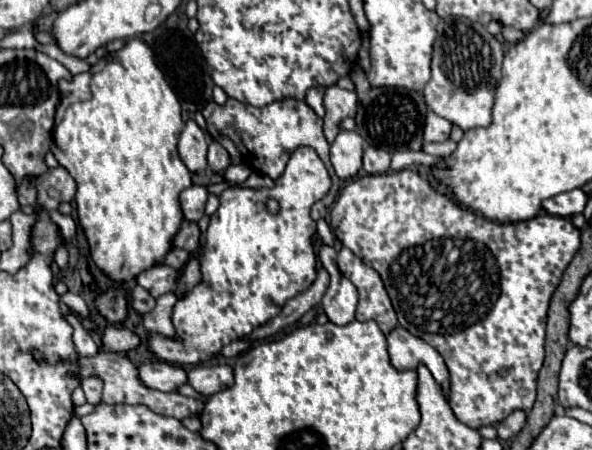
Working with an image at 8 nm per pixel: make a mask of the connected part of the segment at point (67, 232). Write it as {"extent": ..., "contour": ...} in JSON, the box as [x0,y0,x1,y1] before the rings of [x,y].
{"extent":[51,211,75,241],"contour":[[[51,211],[51,219],[59,225],[63,241],[67,241],[67,239],[71,239],[75,235],[75,221],[71,219],[71,215],[63,215],[59,211]]]}

